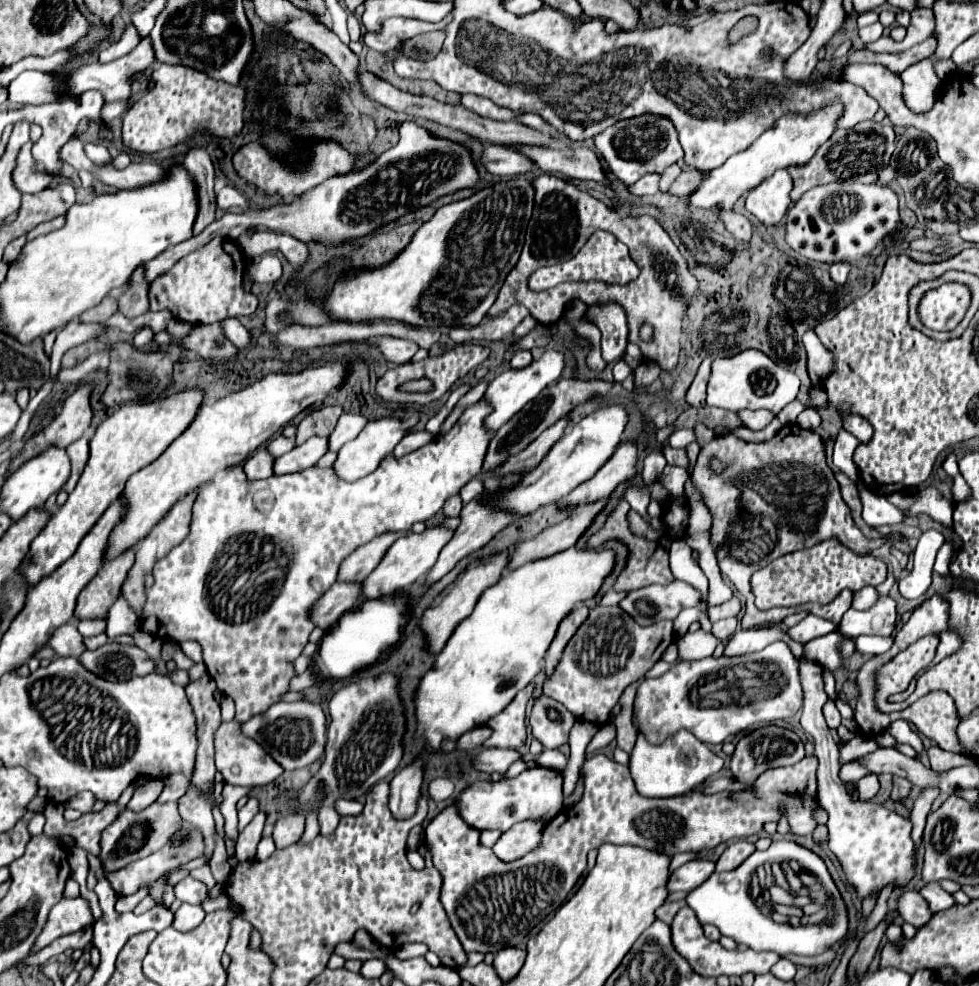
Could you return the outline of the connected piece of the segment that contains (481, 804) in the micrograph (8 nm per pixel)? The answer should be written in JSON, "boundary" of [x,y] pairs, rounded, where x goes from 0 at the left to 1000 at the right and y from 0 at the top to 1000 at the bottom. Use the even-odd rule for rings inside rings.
{"boundary":[[[543,778],[531,784],[525,790],[515,790],[509,794],[503,792],[486,792],[484,796],[476,798],[464,810],[464,818],[472,833],[488,843],[494,841],[509,841],[519,843],[525,835],[547,831],[547,833],[562,833],[575,820],[575,789],[570,782],[558,778]]]}

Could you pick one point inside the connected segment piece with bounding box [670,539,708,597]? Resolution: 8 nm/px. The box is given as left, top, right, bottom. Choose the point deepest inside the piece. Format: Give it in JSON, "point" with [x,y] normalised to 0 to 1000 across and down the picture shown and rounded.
{"point":[698,574]}

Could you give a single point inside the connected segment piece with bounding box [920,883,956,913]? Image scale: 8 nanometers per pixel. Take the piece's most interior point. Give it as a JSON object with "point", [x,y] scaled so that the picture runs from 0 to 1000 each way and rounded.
{"point":[960,913]}

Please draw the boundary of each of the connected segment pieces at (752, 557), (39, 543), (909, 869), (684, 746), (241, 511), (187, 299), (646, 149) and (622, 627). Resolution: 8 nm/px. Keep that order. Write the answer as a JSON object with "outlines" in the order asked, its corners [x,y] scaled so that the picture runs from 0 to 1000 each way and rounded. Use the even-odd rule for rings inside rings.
{"outlines":[[[[809,429],[799,433],[795,441],[782,449],[762,449],[750,439],[729,443],[715,455],[707,488],[719,502],[719,510],[729,526],[727,549],[733,559],[735,579],[762,605],[762,622],[756,630],[758,638],[797,632],[801,626],[815,620],[827,620],[834,626],[850,630],[852,634],[858,632],[870,612],[868,597],[862,597],[846,614],[821,612],[807,618],[776,620],[770,614],[766,595],[766,585],[770,579],[782,575],[793,565],[815,557],[825,557],[836,549],[856,547],[876,563],[889,563],[897,555],[897,549],[887,549],[872,532],[868,516],[858,502],[856,488],[844,472],[842,447],[834,437],[819,435],[815,429]],[[723,463],[733,463],[742,472],[742,478],[735,482],[725,480],[721,476]],[[807,484],[811,490],[807,490]]],[[[196,392],[170,405],[157,405],[151,409],[129,409],[108,427],[104,427],[92,445],[92,466],[82,482],[78,496],[69,502],[69,508],[53,522],[49,532],[33,549],[31,559],[22,571],[22,581],[35,595],[43,585],[59,577],[78,559],[84,545],[96,534],[102,522],[114,508],[127,498],[131,484],[145,474],[159,468],[172,451],[182,445],[190,433],[198,427],[208,405],[208,395]]],[[[819,664],[817,672],[817,689],[821,701],[819,713],[819,739],[831,747],[836,768],[836,808],[838,816],[846,823],[846,843],[848,853],[846,861],[856,869],[864,896],[870,900],[876,912],[887,912],[893,906],[899,906],[905,898],[913,898],[915,902],[923,902],[936,887],[936,857],[930,849],[932,835],[913,823],[907,823],[897,814],[878,814],[874,808],[868,808],[856,790],[856,754],[846,739],[840,727],[840,715],[846,711],[840,691],[840,674],[823,664]]],[[[697,739],[688,743],[688,747],[672,756],[662,754],[660,747],[652,743],[641,778],[652,804],[656,804],[658,808],[693,808],[709,800],[713,794],[721,792],[725,786],[733,784],[737,780],[737,770],[731,764],[727,764],[719,754],[715,754],[707,743]]],[[[496,407],[476,413],[456,441],[443,443],[437,451],[417,459],[409,468],[396,461],[382,480],[362,490],[347,486],[339,474],[317,474],[296,482],[278,482],[268,488],[251,486],[247,472],[221,480],[215,490],[202,496],[192,545],[157,571],[157,593],[149,597],[143,638],[157,646],[172,646],[178,652],[202,650],[212,685],[241,713],[239,729],[243,733],[270,723],[294,703],[294,693],[302,687],[300,670],[306,666],[321,638],[317,618],[343,591],[345,573],[353,563],[388,541],[419,539],[425,528],[441,526],[458,504],[466,502],[472,492],[490,480],[498,447],[505,441],[494,433],[496,421],[501,421]],[[237,545],[239,569],[223,569]]],[[[219,240],[215,246],[184,263],[172,277],[163,279],[152,290],[153,315],[176,315],[178,324],[188,328],[221,328],[227,322],[247,322],[261,315],[264,303],[247,289],[249,259],[239,244]],[[223,315],[223,317],[210,317]]],[[[656,117],[641,123],[631,123],[619,133],[611,135],[607,139],[607,145],[609,153],[621,167],[621,173],[629,177],[629,182],[633,182],[637,188],[650,186],[660,175],[676,175],[680,169],[693,165],[699,159],[686,125],[682,121],[668,117]]],[[[609,614],[576,658],[572,674],[556,693],[556,703],[558,707],[572,711],[592,731],[617,735],[637,699],[656,689],[688,648],[686,630],[656,636],[635,616]]]]}

